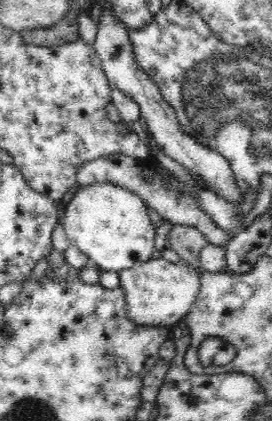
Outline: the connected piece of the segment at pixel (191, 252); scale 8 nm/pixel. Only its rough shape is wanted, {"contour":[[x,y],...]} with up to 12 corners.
{"contour":[[174,224],[171,247],[193,267],[208,243],[196,226]]}

